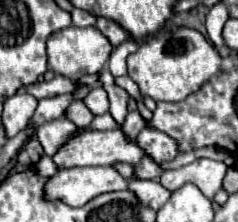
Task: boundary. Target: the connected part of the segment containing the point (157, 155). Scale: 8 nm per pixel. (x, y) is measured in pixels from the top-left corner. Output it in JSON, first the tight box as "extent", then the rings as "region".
{"extent":[136,126,178,162],"region":[[[150,126],[142,128],[136,140],[138,144],[142,144],[142,148],[146,148],[146,154],[158,162],[170,162],[178,156],[178,142]]]}

